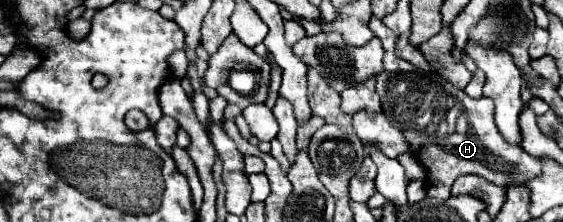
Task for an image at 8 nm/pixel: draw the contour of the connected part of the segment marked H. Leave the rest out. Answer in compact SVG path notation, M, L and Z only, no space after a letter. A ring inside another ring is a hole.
M373 16L369 28L385 50L385 72L377 76L377 94L383 104L383 114L405 134L411 152L427 166L427 196L447 200L453 180L461 174L477 174L497 186L505 186L527 184L529 178L541 172L539 158L533 158L519 146L503 146L503 136L493 124L493 102L489 98L473 100L443 76L425 74L397 58L393 52L395 34L379 18Z

